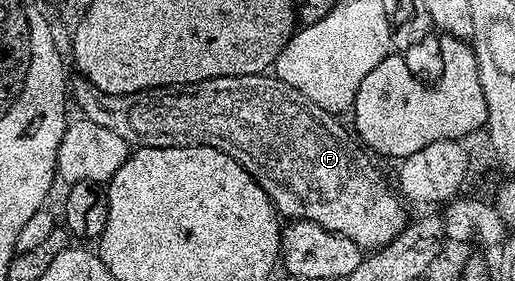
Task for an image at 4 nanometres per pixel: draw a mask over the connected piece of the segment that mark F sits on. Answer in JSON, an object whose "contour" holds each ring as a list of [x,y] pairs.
{"contour":[[[274,74],[222,76],[221,78],[209,78],[205,82],[197,82],[196,84],[174,84],[172,88],[146,88],[133,94],[105,94],[101,90],[97,90],[97,86],[93,86],[93,82],[75,78],[70,81],[69,96],[74,107],[76,104],[83,111],[80,113],[86,119],[97,122],[97,126],[105,126],[105,130],[113,130],[113,134],[125,138],[125,142],[135,148],[196,148],[197,146],[205,146],[229,154],[229,158],[233,158],[233,162],[240,164],[257,181],[261,190],[265,190],[265,194],[271,199],[271,204],[280,217],[286,218],[288,216],[286,219],[291,222],[296,220],[313,222],[333,234],[341,234],[345,238],[349,238],[349,242],[353,242],[360,250],[383,248],[389,242],[396,240],[409,223],[409,215],[407,216],[406,210],[399,205],[400,197],[396,195],[393,188],[393,193],[391,193],[390,186],[383,181],[382,174],[375,169],[374,162],[376,163],[376,161],[364,151],[360,141],[349,131],[348,125],[346,128],[339,121],[342,119],[338,115],[321,110],[321,106],[309,102],[309,98],[305,98],[305,94],[293,90],[293,86],[285,86],[285,82],[281,82]]]}

